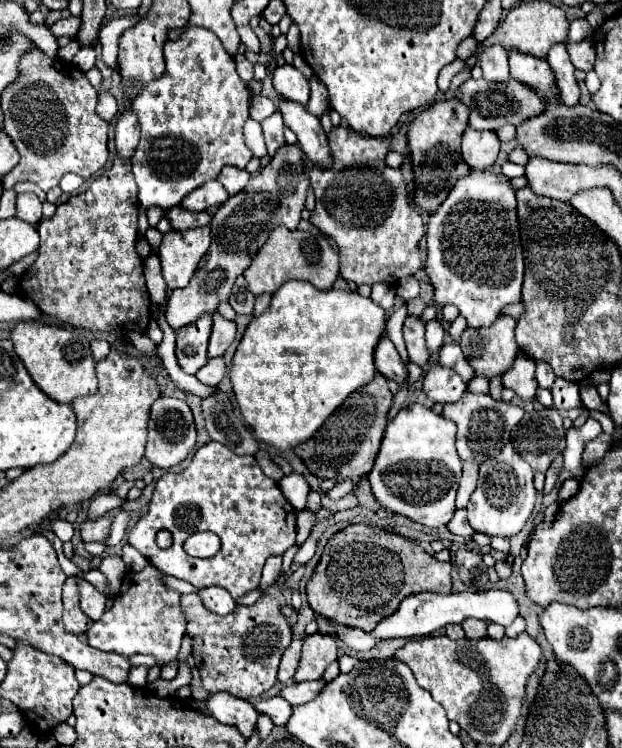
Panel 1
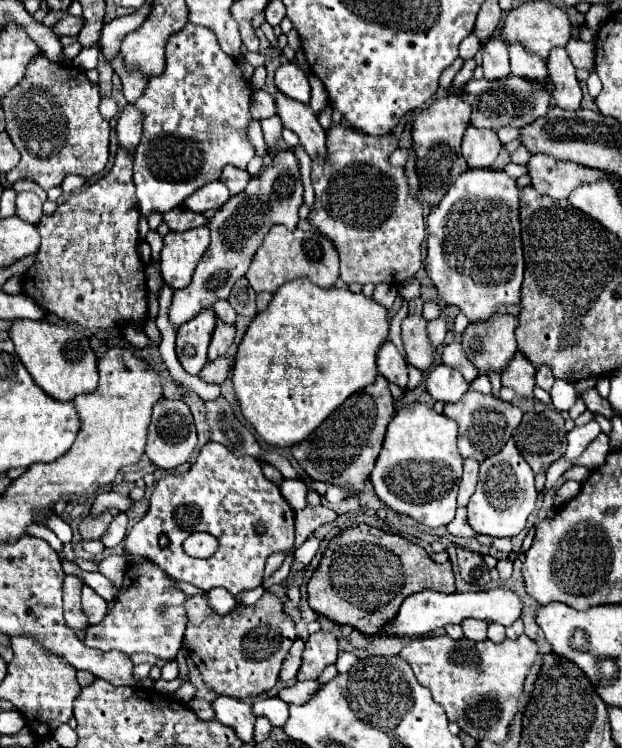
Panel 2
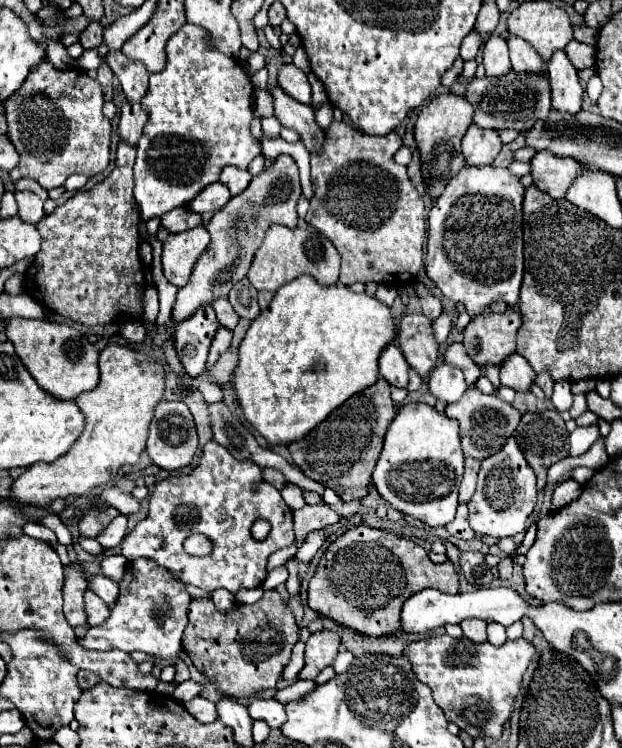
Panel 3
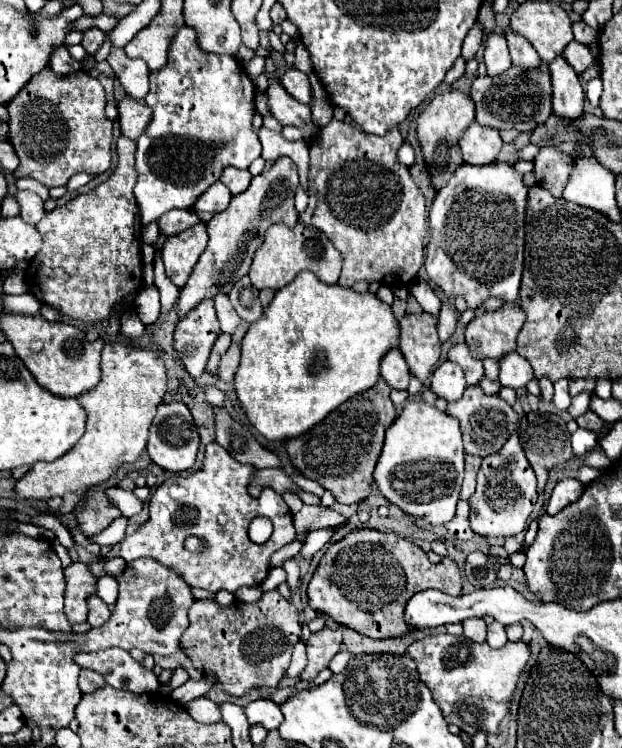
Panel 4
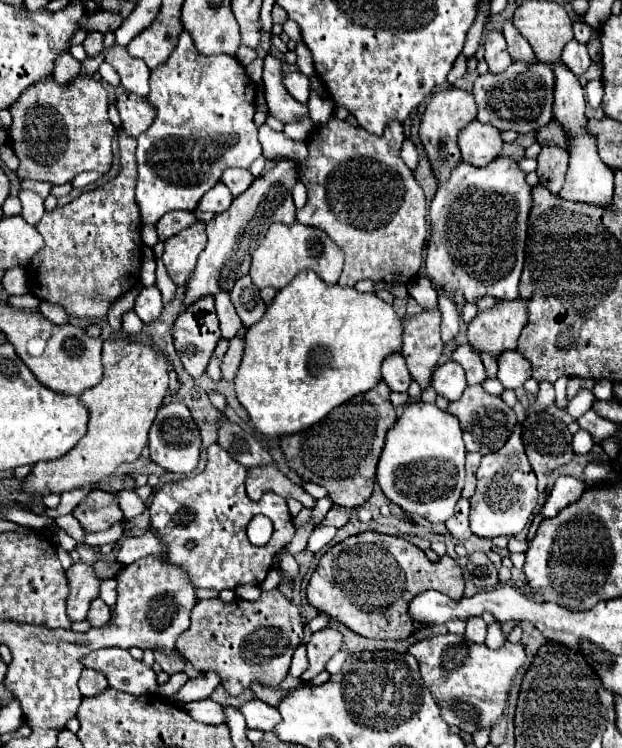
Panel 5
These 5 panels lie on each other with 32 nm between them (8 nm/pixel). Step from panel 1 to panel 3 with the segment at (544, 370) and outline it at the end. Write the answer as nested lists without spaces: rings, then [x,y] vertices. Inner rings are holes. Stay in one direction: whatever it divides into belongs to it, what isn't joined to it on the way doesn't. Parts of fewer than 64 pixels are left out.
[[[542,370],[538,376],[536,376],[536,384],[546,392],[546,396],[550,398],[550,394],[552,394],[552,386],[554,386],[554,380],[552,380],[552,376],[550,376],[550,372],[548,370]]]

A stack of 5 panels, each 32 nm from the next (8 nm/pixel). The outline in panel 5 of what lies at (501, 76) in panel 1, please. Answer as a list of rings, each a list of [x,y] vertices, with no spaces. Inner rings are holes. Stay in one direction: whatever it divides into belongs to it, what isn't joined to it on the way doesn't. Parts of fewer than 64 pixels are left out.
[[[490,30],[486,34],[484,48],[486,48],[484,60],[488,64],[488,72],[490,74],[500,74],[500,72],[504,72],[512,64],[512,58],[510,58],[510,54],[506,50],[506,40],[504,40],[502,32]]]

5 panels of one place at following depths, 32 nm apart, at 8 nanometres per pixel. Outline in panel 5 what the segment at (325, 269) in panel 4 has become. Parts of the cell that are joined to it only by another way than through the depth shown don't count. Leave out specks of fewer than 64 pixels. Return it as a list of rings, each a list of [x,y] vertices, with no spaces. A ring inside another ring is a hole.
[[[300,222],[286,226],[286,224],[272,224],[266,232],[264,242],[258,246],[258,250],[252,256],[252,268],[250,268],[250,278],[254,286],[266,288],[272,286],[276,290],[284,288],[300,270],[312,270],[316,272],[326,284],[336,284],[342,272],[344,264],[344,254],[336,244],[326,236],[326,232],[312,228],[312,226],[302,226]]]

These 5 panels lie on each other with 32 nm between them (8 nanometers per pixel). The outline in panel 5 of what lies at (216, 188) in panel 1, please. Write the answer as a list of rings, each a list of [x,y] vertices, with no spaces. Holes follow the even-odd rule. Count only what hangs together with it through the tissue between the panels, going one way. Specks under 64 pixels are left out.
[[[214,184],[198,202],[196,210],[202,210],[202,212],[212,212],[212,214],[220,214],[224,210],[228,210],[232,202],[232,192],[222,184]]]

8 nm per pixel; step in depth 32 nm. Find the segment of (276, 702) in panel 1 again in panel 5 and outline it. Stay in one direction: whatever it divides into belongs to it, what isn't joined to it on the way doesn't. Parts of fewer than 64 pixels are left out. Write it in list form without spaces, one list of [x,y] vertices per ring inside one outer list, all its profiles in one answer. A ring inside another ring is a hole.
[[[260,700],[246,702],[244,706],[240,706],[240,710],[244,712],[248,728],[258,728],[258,730],[268,732],[268,730],[274,730],[282,720],[282,716],[280,716],[276,706],[260,702]]]

